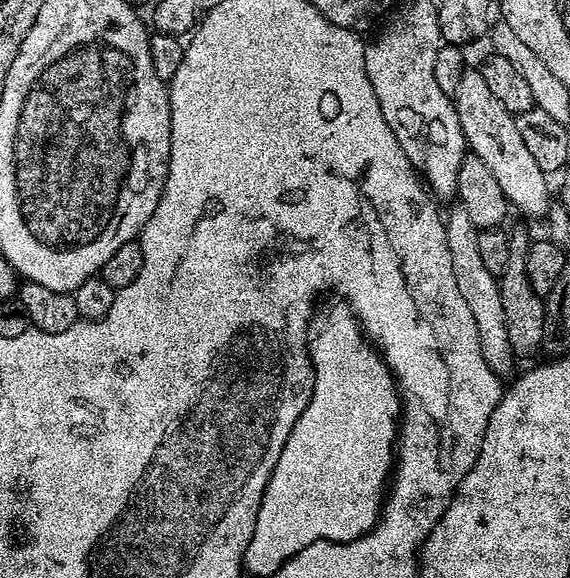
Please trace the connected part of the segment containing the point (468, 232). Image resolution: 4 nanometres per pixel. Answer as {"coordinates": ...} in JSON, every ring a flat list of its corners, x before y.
{"coordinates":[[455,205,445,215,445,237,449,245,449,257,453,257,453,277,457,277,457,290,465,297,469,309,473,312,473,321,477,321,477,337,481,341,481,353,485,357,485,365,493,369,500,377,514,376,517,356,509,345,509,329,505,325,505,305,501,305,501,289,496,275,485,269,481,262,481,245,479,244,478,227,473,225,469,213,465,213,462,205]]}

